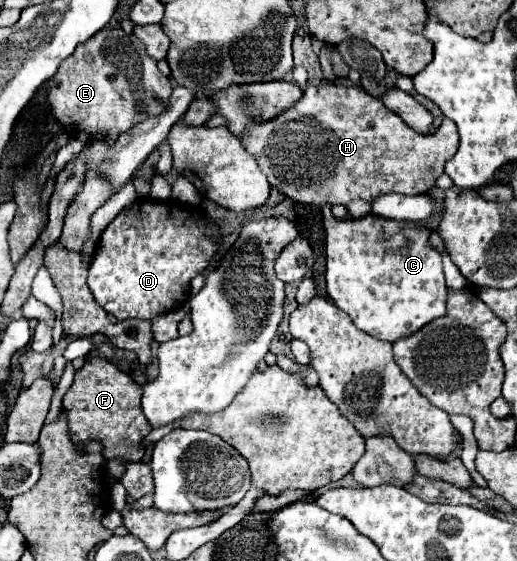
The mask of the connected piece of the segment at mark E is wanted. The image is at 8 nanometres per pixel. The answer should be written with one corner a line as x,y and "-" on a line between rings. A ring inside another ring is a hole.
102,29
94,37
90,37
86,45
78,45
74,57
68,57
60,65
58,73
48,81
48,101
52,105
56,119
62,125
66,125
70,137
76,137
84,143
116,141
120,133
162,113
168,105
170,95
170,79
158,71
156,61
146,55
144,45
138,43
134,35
126,35
122,29

